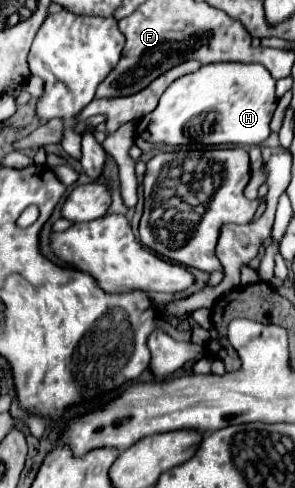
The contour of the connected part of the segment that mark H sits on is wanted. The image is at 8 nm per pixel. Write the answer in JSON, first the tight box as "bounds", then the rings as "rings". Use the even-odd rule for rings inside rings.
{"bounds":[137,63,277,145],"rings":[[[211,63],[195,73],[173,81],[161,95],[159,105],[137,123],[137,135],[153,145],[261,145],[271,129],[269,121],[277,107],[275,79],[257,63]],[[213,113],[215,119],[193,119]]]}

